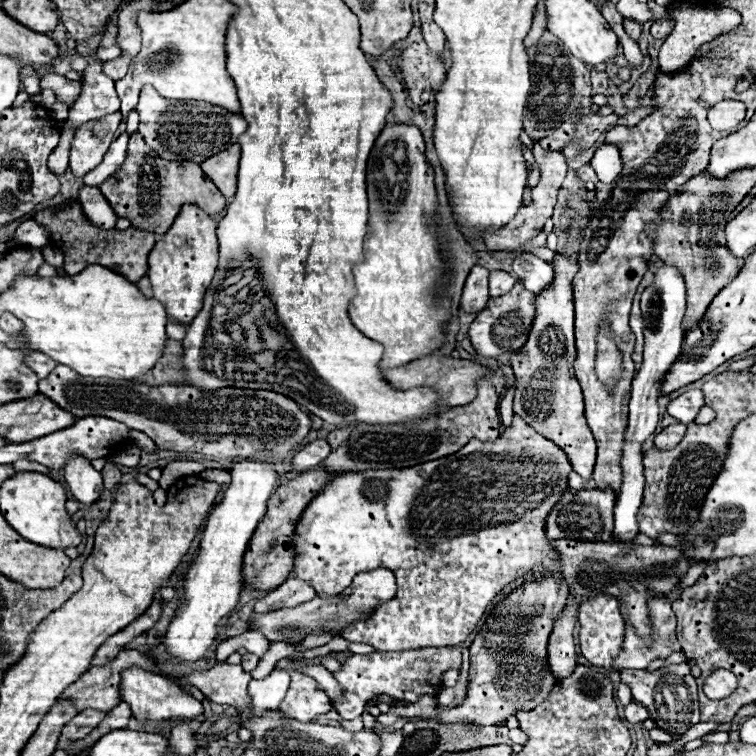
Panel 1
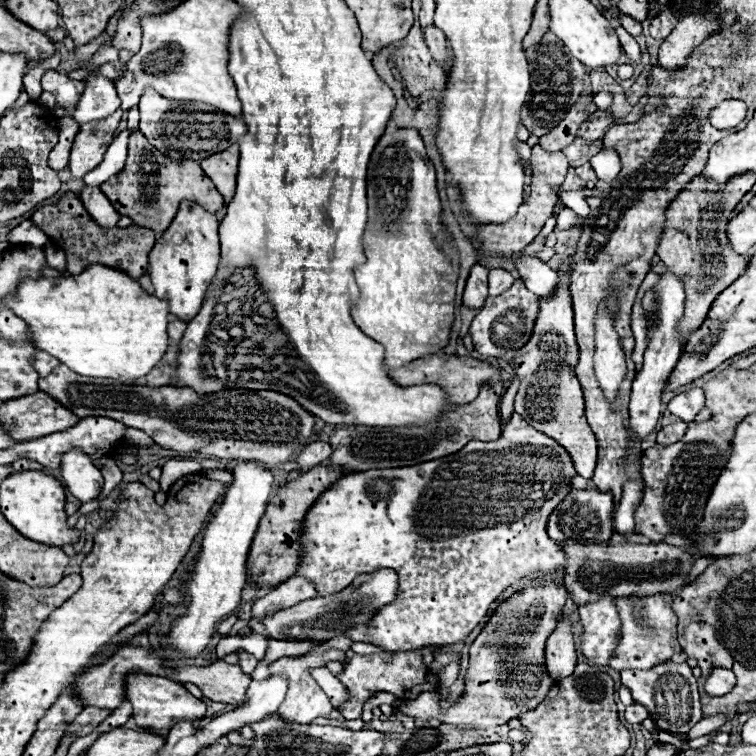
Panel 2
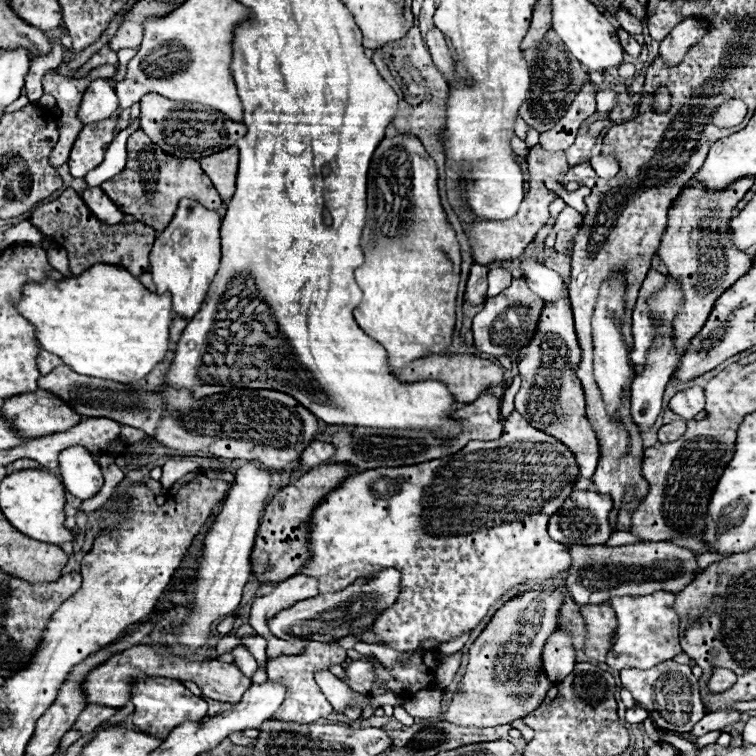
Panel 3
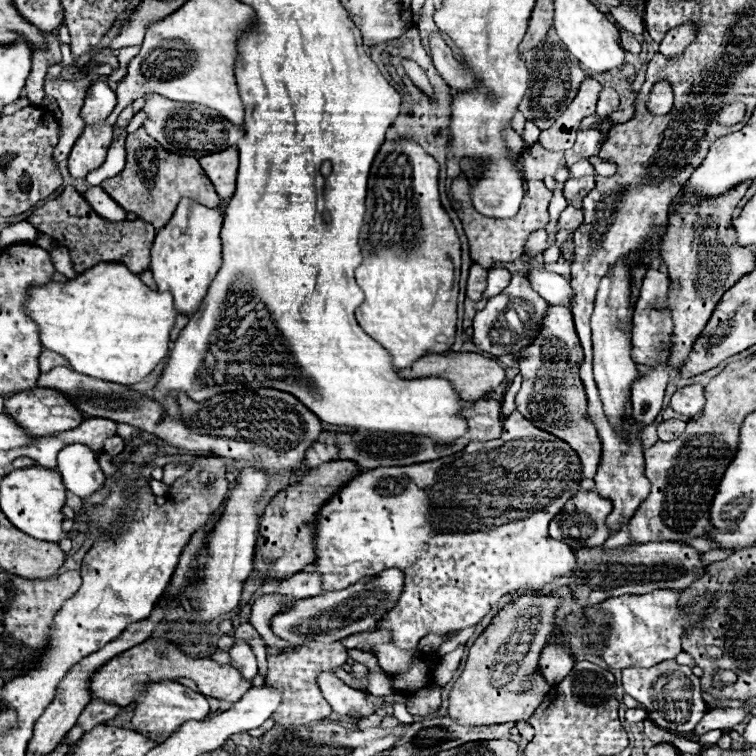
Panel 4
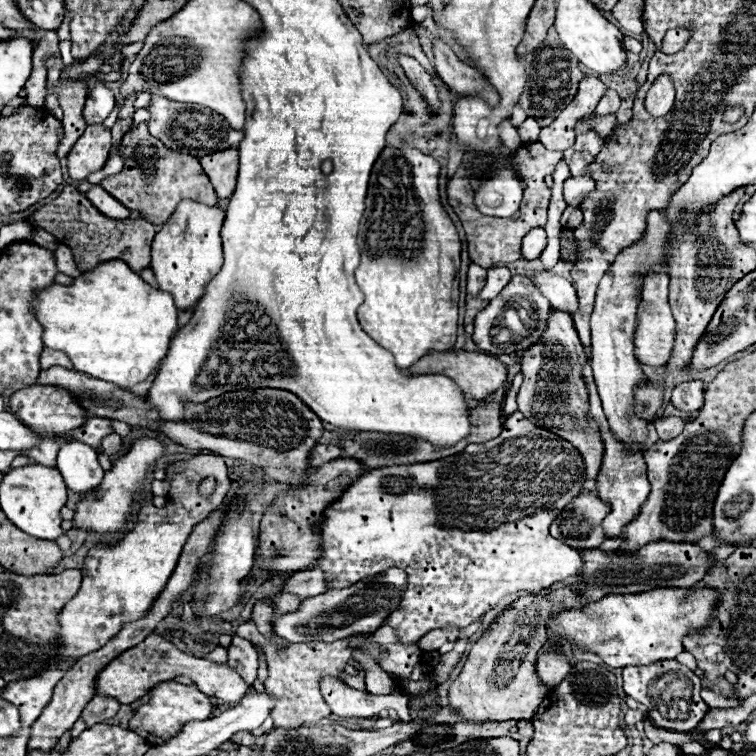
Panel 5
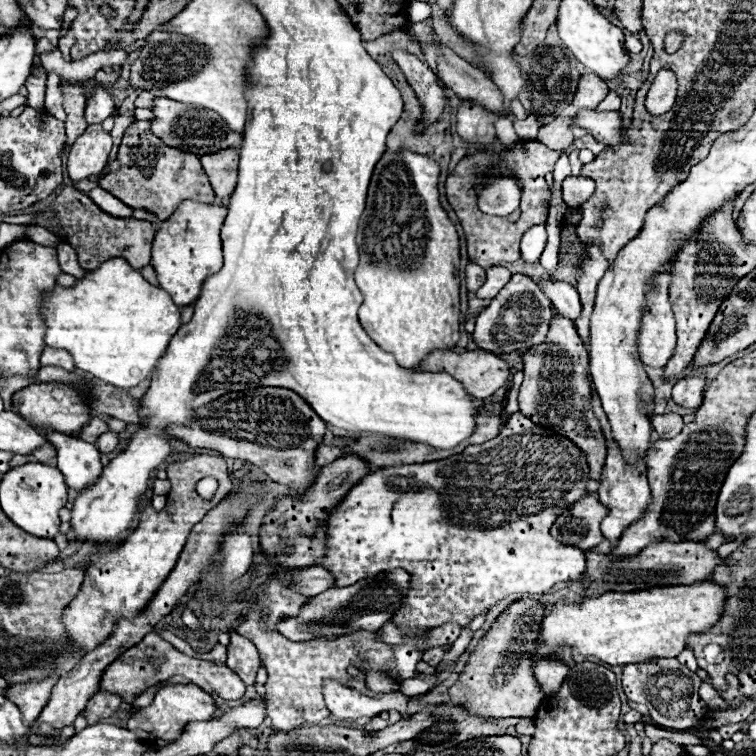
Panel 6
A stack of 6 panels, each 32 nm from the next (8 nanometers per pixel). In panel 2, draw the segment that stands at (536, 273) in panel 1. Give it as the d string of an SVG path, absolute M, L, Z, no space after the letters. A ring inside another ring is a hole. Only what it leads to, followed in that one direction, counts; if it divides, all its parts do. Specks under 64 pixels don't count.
M520 256L516 258L516 270L520 280L524 280L526 288L538 296L548 296L554 292L558 284L556 270L552 270L546 262L538 260L536 256Z

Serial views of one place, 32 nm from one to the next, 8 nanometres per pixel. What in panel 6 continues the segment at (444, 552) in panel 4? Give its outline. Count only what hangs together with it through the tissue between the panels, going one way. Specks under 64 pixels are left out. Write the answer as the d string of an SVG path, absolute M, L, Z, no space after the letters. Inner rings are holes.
M514 412L506 420L502 432L496 438L484 442L482 446L480 444L468 446L464 452L460 452L452 458L422 464L406 464L406 466L408 468L380 468L380 470L374 470L368 476L364 476L364 480L360 480L360 484L356 488L352 488L352 492L348 492L348 496L332 510L332 516L328 516L328 520L326 520L328 552L324 554L324 560L320 560L322 568L328 568L328 572L332 572L332 576L334 576L332 586L350 586L350 584L358 582L360 578L374 576L374 572L378 574L378 572L384 572L384 570L390 570L390 568L404 568L410 574L410 598L406 598L404 606L400 606L400 610L396 610L394 616L390 618L390 622L396 624L402 634L416 636L424 630L432 630L432 628L448 624L448 622L460 624L464 628L478 614L482 614L484 610L490 610L492 606L496 606L496 602L500 602L508 594L524 592L524 594L540 596L540 594L546 594L558 582L578 580L580 574L584 572L584 556L580 554L580 550L578 548L566 548L564 544L554 542L550 532L548 532L550 526L554 524L554 520L558 518L558 514L564 512L564 508L568 504L572 504L574 500L582 498L582 494L586 494L588 464L586 464L584 454L568 438L564 438L560 434L556 436L556 432L552 432L548 428L542 428L542 426L536 426L532 420L528 420L520 412Z

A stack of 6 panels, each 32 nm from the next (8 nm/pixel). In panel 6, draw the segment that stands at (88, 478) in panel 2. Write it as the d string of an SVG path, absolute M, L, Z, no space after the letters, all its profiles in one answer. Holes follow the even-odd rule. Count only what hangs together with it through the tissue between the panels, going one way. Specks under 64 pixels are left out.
M48 432L46 436L58 448L56 468L64 474L68 488L80 492L88 488L88 484L96 484L102 472L98 448L60 432Z

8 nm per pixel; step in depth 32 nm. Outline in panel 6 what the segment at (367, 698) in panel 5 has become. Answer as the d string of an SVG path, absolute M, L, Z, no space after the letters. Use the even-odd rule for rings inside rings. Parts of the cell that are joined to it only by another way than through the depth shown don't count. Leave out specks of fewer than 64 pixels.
M326 680L324 698L326 698L326 704L328 704L332 716L336 716L340 720L356 720L356 718L364 718L364 716L372 718L390 708L397 710L403 719L409 718L407 713L409 697L400 692L386 694L382 698L370 698L336 680Z

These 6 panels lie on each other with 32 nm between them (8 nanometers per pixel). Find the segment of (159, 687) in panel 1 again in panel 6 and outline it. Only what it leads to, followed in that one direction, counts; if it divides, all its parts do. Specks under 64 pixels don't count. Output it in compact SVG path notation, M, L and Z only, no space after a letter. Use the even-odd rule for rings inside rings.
M162 684L150 706L144 706L128 720L128 730L132 732L148 732L160 740L176 740L182 732L182 728L188 722L196 720L212 720L214 716L220 714L220 708L216 706L214 698L208 696L204 690L200 690L196 684Z

